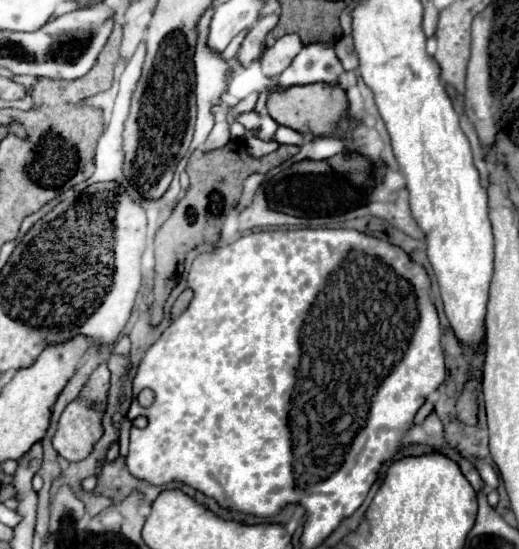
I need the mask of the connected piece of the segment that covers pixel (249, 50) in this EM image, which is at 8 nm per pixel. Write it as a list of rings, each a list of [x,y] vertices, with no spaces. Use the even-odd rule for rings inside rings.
[[[262,18],[258,20],[250,32],[246,34],[238,54],[236,54],[236,60],[242,64],[242,66],[250,66],[252,62],[260,62],[262,56],[264,56],[264,50],[266,50],[266,36],[268,32],[274,28],[276,24],[276,18]]]

